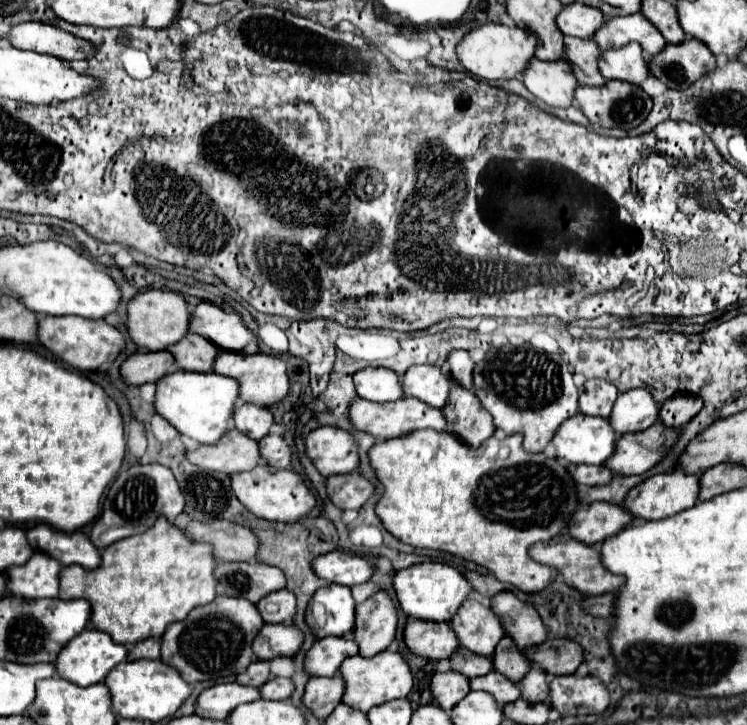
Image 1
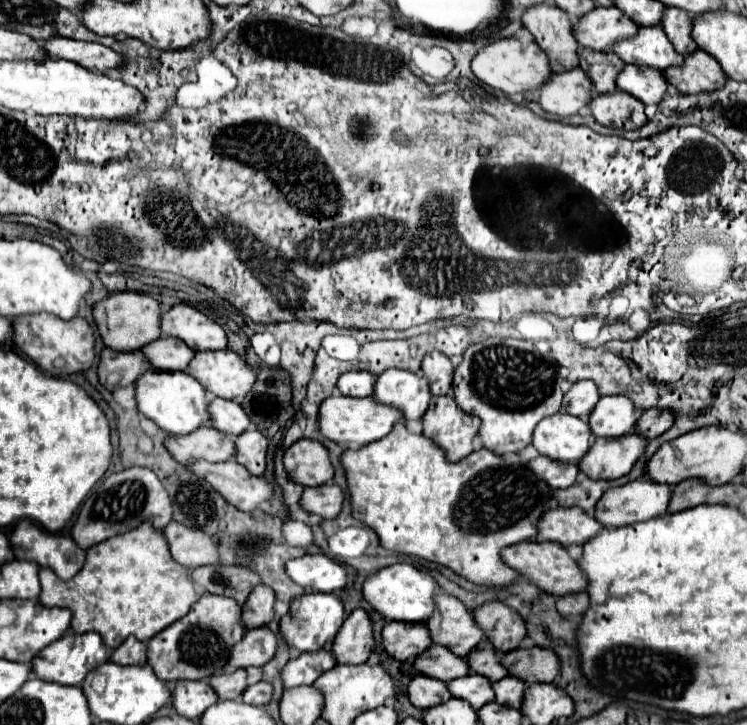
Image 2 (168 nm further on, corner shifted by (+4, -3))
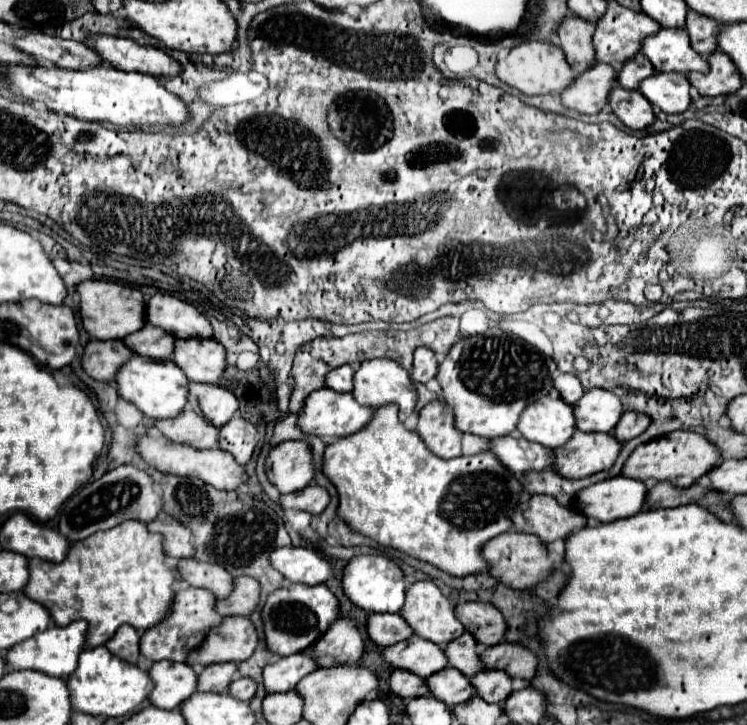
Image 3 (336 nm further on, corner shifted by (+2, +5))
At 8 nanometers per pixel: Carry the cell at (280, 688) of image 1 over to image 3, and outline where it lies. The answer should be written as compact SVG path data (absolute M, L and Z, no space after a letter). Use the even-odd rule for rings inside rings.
M244 676L236 678L236 680L230 684L230 688L228 688L228 694L230 694L232 698L244 700L244 702L248 702L248 700L254 696L254 692L256 692L256 682L250 680L250 678L244 678Z

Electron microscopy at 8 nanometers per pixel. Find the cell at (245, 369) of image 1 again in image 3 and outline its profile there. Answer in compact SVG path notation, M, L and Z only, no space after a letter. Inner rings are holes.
M178 338L172 362L182 368L190 382L218 384L226 368L226 352L214 338Z

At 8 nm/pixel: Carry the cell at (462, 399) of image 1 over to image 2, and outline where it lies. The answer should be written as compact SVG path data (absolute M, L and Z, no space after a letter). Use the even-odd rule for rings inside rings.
M434 396L422 426L422 434L442 446L450 462L458 462L474 450L472 440L478 436L480 418L464 414L452 396Z

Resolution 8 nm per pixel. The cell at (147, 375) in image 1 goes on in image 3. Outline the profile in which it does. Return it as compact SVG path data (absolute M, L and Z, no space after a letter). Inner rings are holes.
M90 340L84 346L82 368L84 372L100 382L108 382L116 376L118 366L122 366L132 356L122 340Z

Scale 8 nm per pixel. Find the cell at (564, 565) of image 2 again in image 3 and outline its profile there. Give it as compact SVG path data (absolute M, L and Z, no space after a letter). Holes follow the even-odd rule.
M514 530L498 534L490 542L486 542L482 546L482 556L488 562L488 570L486 570L488 576L500 580L502 584L506 584L514 590L534 588L540 580L544 580L552 572L556 560L560 560L560 562L564 560L558 554L548 554L546 546L532 534L522 534L522 532L514 532Z

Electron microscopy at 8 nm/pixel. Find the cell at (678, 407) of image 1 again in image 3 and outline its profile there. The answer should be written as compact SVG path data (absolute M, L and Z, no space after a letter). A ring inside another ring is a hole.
M624 412L622 422L618 422L618 426L614 428L614 438L618 438L620 442L628 442L630 438L642 434L648 428L648 424L650 424L648 416L636 412Z

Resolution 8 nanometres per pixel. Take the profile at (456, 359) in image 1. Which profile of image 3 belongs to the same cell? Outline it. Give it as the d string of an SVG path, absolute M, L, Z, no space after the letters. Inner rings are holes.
M428 348L414 350L414 366L412 366L412 378L414 382L428 382L438 372L438 358Z

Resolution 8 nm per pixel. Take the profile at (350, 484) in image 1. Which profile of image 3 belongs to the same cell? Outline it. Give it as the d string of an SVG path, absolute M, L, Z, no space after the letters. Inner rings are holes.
M306 486L298 492L282 494L280 496L280 506L282 508L294 508L294 510L304 510L308 514L320 514L330 502L328 492L322 486Z

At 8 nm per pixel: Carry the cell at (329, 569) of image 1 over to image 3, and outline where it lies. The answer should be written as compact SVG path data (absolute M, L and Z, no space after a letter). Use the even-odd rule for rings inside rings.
M286 546L270 554L270 566L278 570L286 580L316 586L332 576L332 566L324 556L312 548Z

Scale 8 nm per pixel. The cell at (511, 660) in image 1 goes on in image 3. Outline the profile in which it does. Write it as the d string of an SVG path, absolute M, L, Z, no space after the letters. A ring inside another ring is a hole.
M470 632L462 634L462 638L456 638L454 642L448 642L444 650L446 650L446 658L450 658L450 666L460 670L464 676L472 678L476 672L484 670L478 658L476 640L472 638Z

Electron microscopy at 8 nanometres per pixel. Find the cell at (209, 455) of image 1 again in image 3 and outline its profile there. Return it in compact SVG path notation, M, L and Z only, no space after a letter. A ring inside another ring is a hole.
M186 408L178 418L156 420L154 426L172 442L188 444L192 448L214 448L218 446L218 428L214 428L204 416Z

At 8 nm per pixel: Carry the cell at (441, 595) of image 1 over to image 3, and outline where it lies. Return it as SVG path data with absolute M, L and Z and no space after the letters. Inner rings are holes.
M354 556L344 566L342 592L358 608L366 612L398 612L404 606L404 574L402 570L384 556Z

